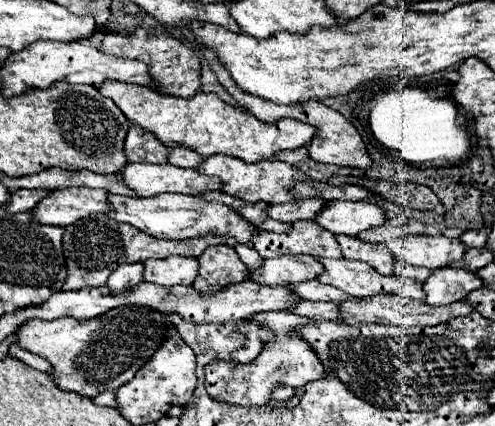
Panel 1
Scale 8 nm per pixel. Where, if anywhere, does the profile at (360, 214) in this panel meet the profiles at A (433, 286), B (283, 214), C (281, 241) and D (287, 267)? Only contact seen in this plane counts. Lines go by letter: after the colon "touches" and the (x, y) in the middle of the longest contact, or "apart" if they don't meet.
A: apart
B: touches (319, 210)
C: touches (323, 227)
D: apart

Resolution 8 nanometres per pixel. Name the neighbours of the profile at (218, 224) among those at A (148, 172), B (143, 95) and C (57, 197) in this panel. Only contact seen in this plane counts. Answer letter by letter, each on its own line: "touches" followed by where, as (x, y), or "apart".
A: touches (167, 192)
B: apart
C: touches (108, 202)

